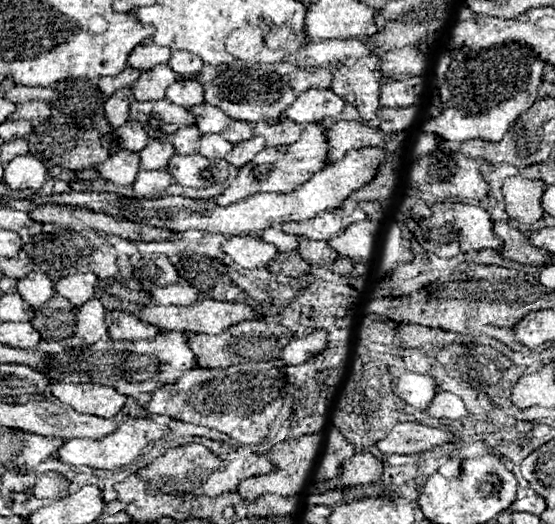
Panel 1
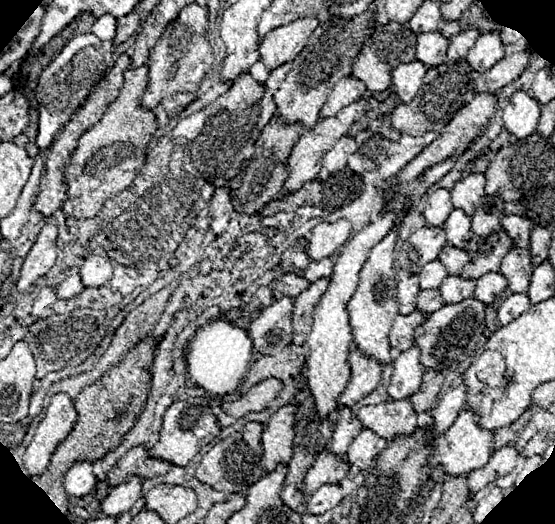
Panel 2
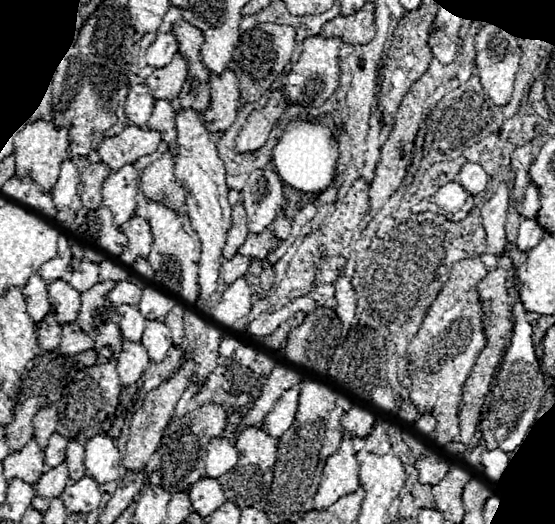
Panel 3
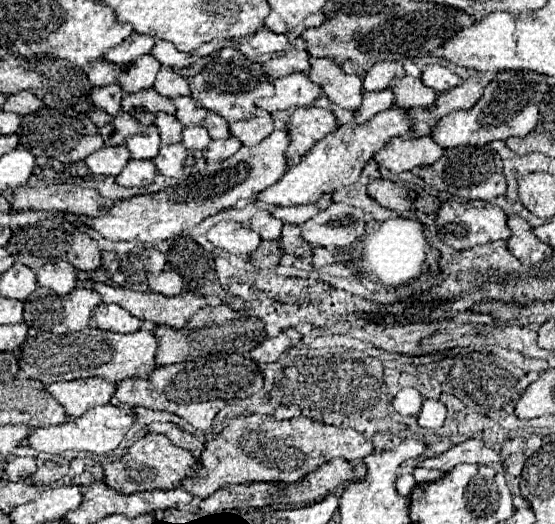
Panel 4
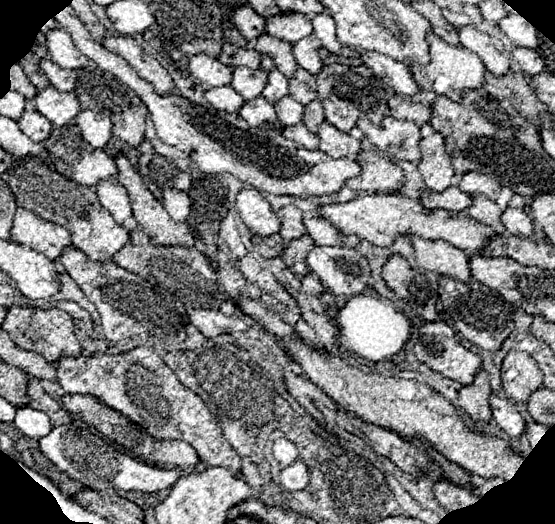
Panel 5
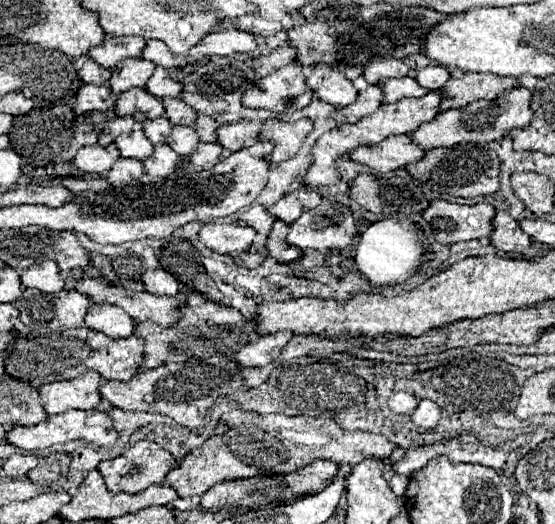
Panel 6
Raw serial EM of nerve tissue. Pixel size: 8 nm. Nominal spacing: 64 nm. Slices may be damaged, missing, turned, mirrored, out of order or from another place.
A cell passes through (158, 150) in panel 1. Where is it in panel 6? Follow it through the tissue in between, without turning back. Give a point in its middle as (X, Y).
(134, 145)

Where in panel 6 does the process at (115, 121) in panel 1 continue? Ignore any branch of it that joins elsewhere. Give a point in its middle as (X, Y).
(89, 98)

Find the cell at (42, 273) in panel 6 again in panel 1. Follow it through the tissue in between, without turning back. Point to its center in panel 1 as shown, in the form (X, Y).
(77, 289)

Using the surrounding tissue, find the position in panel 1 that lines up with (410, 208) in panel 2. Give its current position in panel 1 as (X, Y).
(165, 203)

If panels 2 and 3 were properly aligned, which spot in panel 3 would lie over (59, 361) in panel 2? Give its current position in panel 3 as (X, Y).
(459, 97)

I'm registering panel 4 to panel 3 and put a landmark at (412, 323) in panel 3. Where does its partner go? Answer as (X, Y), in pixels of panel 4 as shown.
(286, 413)

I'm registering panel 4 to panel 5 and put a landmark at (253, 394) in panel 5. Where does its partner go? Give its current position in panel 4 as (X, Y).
(344, 379)

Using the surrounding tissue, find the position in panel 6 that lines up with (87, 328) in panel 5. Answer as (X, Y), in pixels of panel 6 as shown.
(174, 435)

